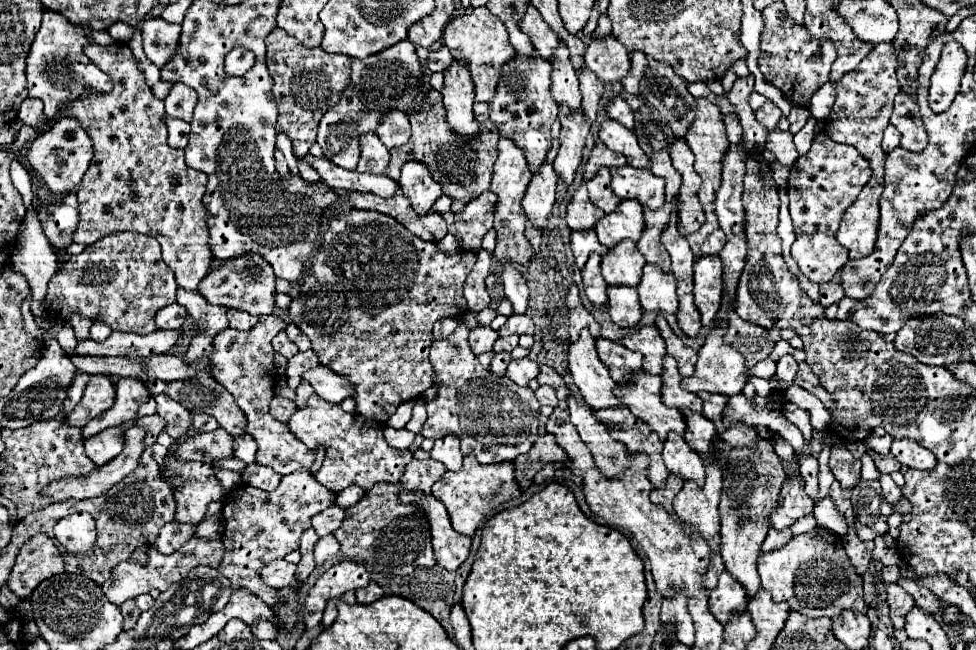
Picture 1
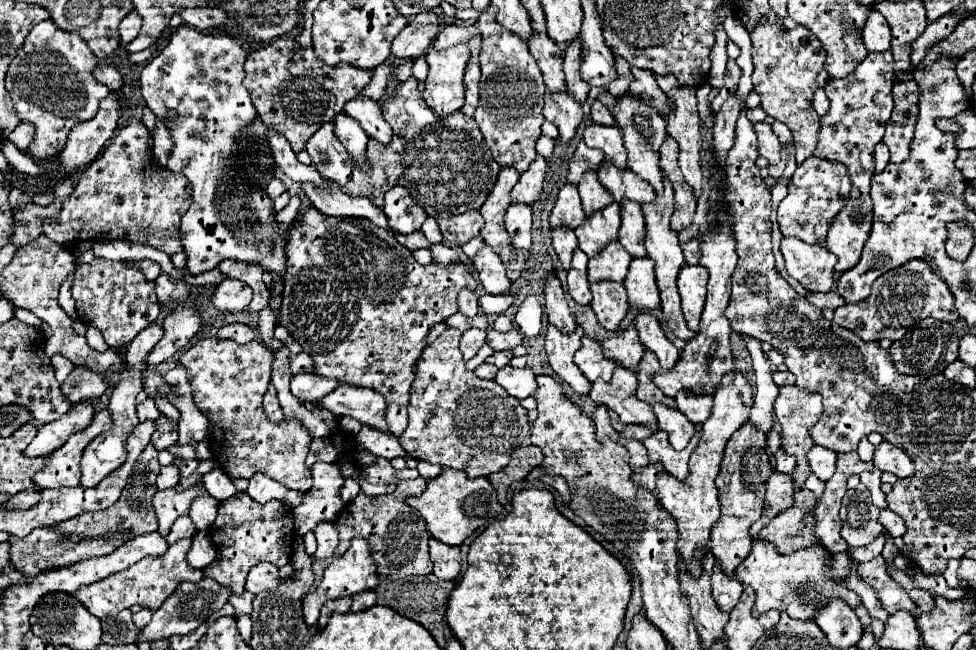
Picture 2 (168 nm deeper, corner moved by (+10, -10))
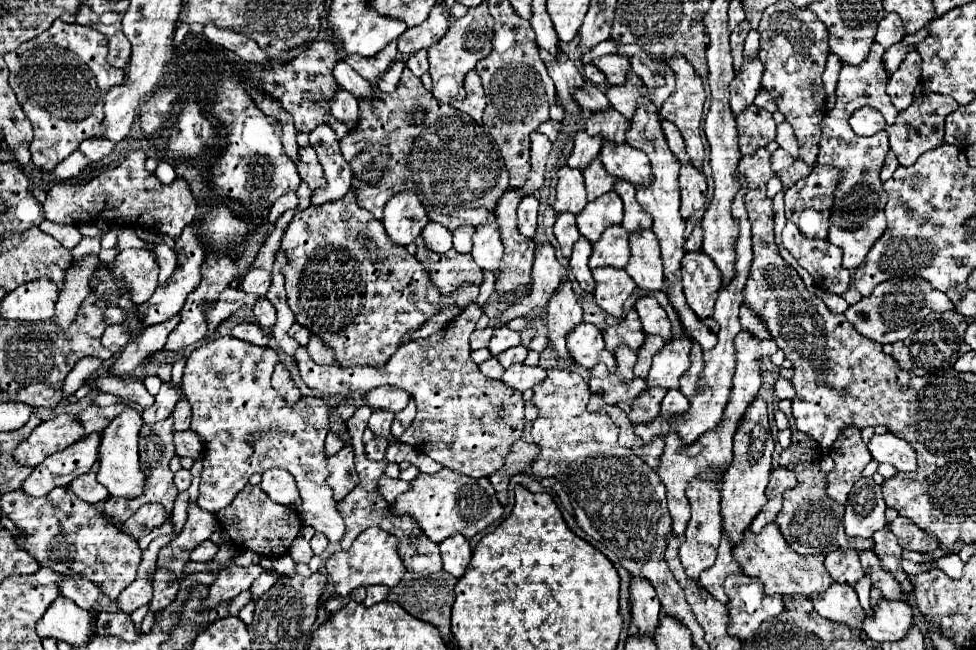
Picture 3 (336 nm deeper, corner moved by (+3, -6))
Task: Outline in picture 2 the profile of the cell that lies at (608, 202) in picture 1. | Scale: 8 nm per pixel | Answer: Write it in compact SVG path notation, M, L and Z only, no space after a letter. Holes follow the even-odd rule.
M586 171L584 177L578 183L578 189L580 189L582 207L584 207L586 215L592 215L594 211L600 211L602 207L606 207L606 205L610 205L614 201L612 195L598 181L596 171Z

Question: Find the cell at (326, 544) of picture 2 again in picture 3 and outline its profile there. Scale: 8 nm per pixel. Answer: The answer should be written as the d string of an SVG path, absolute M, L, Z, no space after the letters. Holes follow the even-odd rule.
M217 337L205 341L201 347L193 349L187 357L181 389L191 403L191 429L197 431L207 441L207 451L203 457L203 475L199 485L197 505L209 513L217 513L225 509L233 497L247 485L253 473L263 473L271 467L279 467L289 471L301 493L301 521L311 525L315 531L323 533L329 543L339 543L345 535L343 517L337 511L337 501L333 499L333 491L327 485L327 467L325 467L325 435L329 433L329 405L319 397L299 399L295 405L283 403L277 391L271 387L271 373L279 363L279 355L271 347L255 347L253 343L239 341L235 337Z

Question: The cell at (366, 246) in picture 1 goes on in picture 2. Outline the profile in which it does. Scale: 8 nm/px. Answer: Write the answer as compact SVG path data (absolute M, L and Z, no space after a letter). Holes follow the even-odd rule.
M308 207L306 211L300 211L296 215L294 225L290 227L288 237L286 237L286 281L284 281L284 293L282 293L280 323L290 331L290 335L302 345L304 351L310 351L310 355L316 363L314 373L324 375L326 379L340 379L342 383L350 383L350 385L358 385L358 387L370 387L370 389L380 391L384 395L384 399L388 399L388 435L400 437L408 425L406 407L410 401L410 387L414 381L414 363L420 357L422 349L426 347L428 331L436 323L442 323L450 315L458 313L458 293L464 287L470 291L476 291L476 287L478 287L476 279L470 275L470 271L464 265L448 265L448 267L440 267L434 263L432 265L418 265L416 259L412 257L412 253L396 241L396 237L392 235L390 229L376 227L368 219L358 219L358 217L328 217L320 211L316 211L314 207Z

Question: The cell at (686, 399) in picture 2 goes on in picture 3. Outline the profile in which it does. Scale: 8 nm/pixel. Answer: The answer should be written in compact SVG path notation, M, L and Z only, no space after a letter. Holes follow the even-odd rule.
M693 341L693 345L695 345L695 347L691 347L691 367L689 367L687 373L679 379L679 383L681 383L681 393L683 393L687 399L691 399L691 397L695 397L695 395L699 393L697 383L699 383L699 379L701 379L703 367L705 367L705 365L703 365L701 345L695 343L695 341Z

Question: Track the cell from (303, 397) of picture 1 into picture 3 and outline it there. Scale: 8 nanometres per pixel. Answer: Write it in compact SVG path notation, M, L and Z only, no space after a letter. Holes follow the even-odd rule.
M469 303L467 309L447 323L441 331L427 339L415 339L397 349L389 359L387 367L349 367L339 369L337 365L317 365L299 347L295 353L301 379L309 389L317 389L325 395L359 397L379 385L395 385L405 389L417 403L417 417L411 427L399 437L401 443L413 445L415 449L429 455L433 461L447 469L469 477L489 477L493 471L503 467L513 443L523 437L525 413L521 391L507 387L503 381L485 377L469 357L469 335L475 329L475 321L483 315L477 303Z

